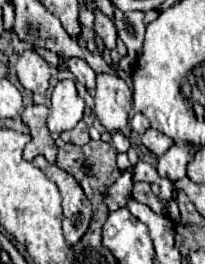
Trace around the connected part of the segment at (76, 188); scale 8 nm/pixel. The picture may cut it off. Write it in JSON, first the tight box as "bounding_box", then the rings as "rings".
{"bounding_box":[31,155,91,245],"rings":[[[43,155],[31,161],[39,167],[51,181],[57,183],[63,195],[63,235],[69,245],[75,245],[87,231],[91,221],[91,203],[85,197],[81,185],[73,179],[73,175],[61,171],[55,163],[49,163]]]}

